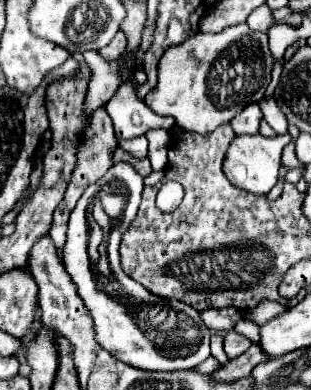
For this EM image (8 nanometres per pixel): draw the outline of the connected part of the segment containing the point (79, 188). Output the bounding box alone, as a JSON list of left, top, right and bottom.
[49,108,117,248]

